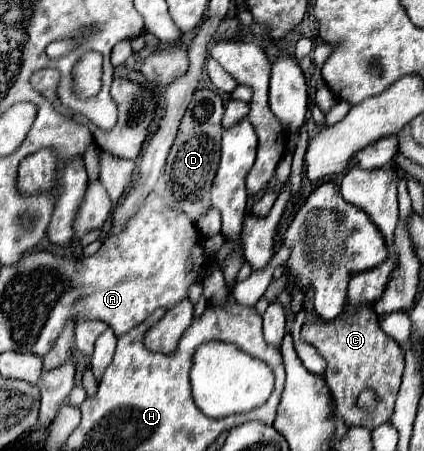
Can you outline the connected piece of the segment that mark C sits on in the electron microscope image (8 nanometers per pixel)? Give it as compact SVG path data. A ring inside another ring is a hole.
M363 305L357 309L345 307L343 315L333 321L321 321L311 313L301 329L301 341L313 345L325 359L327 367L323 377L331 389L335 411L347 427L367 425L367 429L375 429L391 419L397 391L401 385L401 375L405 369L405 351L397 341L383 333L383 329L379 327L379 319L373 313L373 305ZM365 387L371 387L379 395L375 411L367 413L355 405L359 393Z

